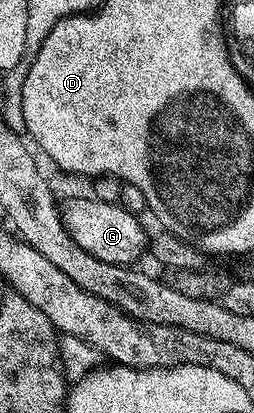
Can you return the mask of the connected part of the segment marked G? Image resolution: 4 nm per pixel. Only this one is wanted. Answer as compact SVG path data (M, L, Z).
M70 201L63 204L60 209L62 221L66 225L67 231L72 235L88 255L100 259L109 265L120 265L130 267L141 253L145 254L148 249L148 233L135 214L122 208L118 203L109 201Z

